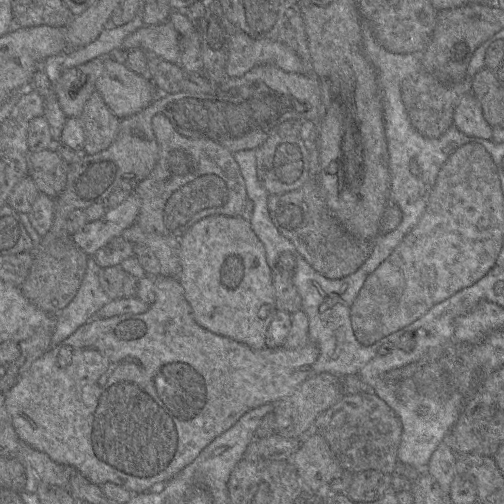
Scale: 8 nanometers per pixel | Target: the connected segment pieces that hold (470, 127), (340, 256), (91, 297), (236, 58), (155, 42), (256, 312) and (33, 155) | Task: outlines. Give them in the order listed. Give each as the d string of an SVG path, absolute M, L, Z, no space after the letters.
M472 92L465 94L458 102L453 125L467 136L492 139L493 128L485 120L481 104Z
M313 177L302 187L267 199L270 218L281 235L287 238L303 259L328 279L340 279L356 272L367 260L373 242L351 236L326 205L322 187Z
M91 257L81 285L70 303L55 315L55 328L50 347L54 347L70 336L81 325L97 317L98 311L111 299L99 282L101 267Z
M228 21L229 53L225 66L228 77L240 77L253 67L274 65L289 73L310 73L310 69L289 46L272 40L256 40Z
M169 21L155 26L143 25L127 36L121 47L124 51L137 48L172 64L180 60L180 36Z
M224 215L208 216L201 219L191 226L180 238L180 260L181 273L178 277L178 281L184 289L185 298L192 309L195 321L201 327L214 334L243 343L252 349L258 350L264 348L267 329L277 311L275 306L275 290L272 283L272 270L267 263L264 245L254 233L249 220L241 216L230 217Z
M54 147L39 152L29 152L27 166L28 176L41 193L55 199L65 189L68 164Z

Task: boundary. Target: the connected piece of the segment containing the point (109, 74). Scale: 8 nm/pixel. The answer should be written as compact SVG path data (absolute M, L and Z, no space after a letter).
M112 57L104 60L95 91L119 119L139 113L158 97L157 89L148 77L130 71Z

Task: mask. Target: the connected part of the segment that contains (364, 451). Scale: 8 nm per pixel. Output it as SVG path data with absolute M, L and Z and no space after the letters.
M376 394L344 395L337 403L319 414L313 430L323 437L339 466L351 474L376 470L394 474L401 440L401 423L393 410Z

